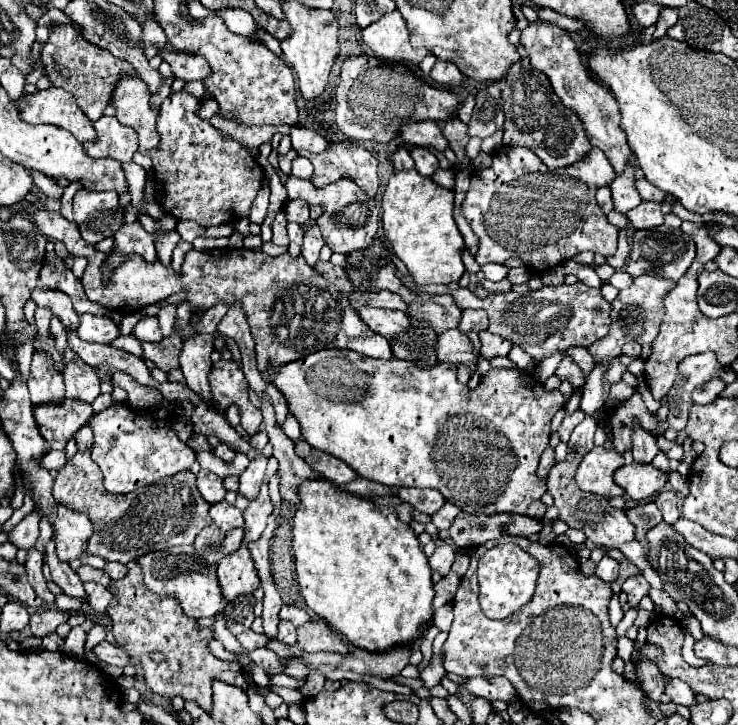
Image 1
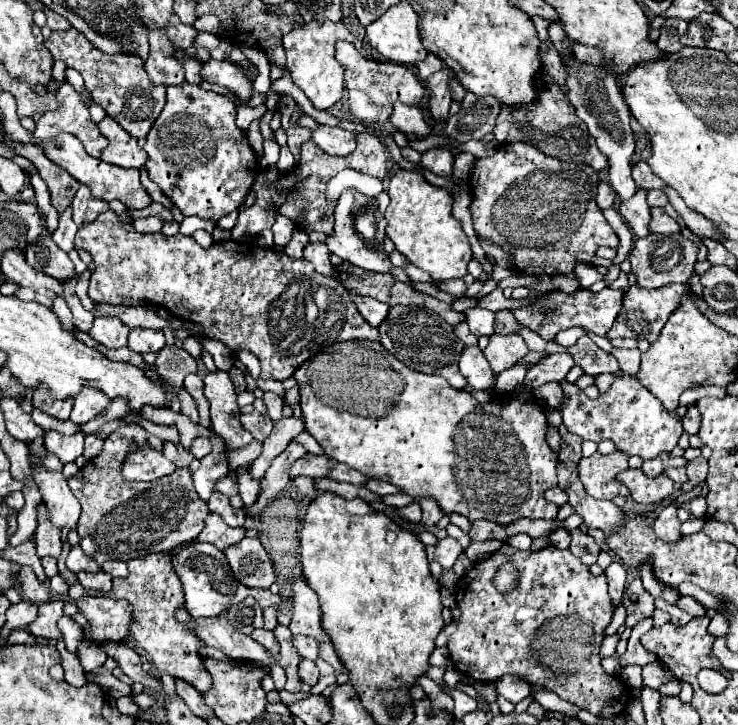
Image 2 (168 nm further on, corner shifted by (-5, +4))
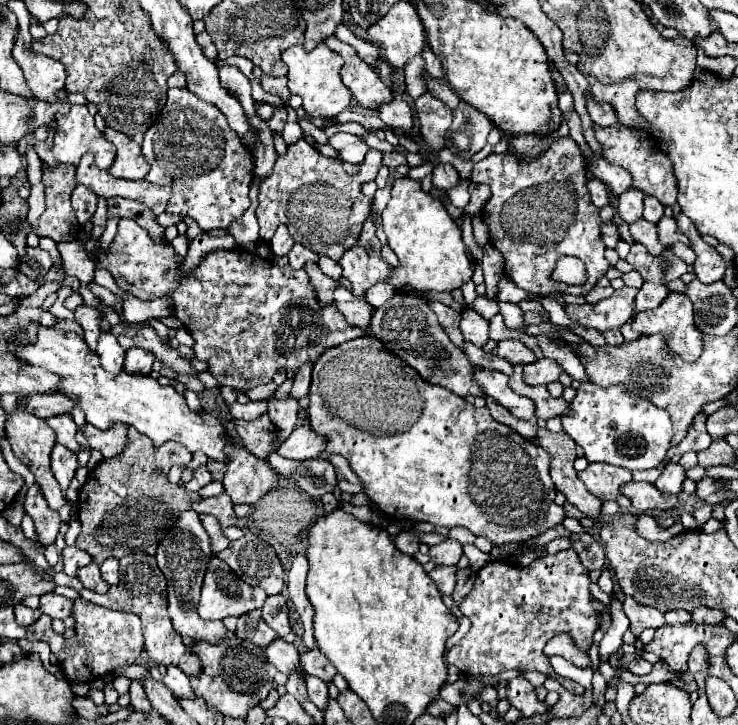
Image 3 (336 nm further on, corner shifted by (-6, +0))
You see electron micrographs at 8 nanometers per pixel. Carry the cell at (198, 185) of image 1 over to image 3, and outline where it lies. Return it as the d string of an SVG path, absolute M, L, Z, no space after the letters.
M170 88L168 100L164 110L160 112L160 118L148 128L142 142L142 154L152 166L146 180L158 186L170 184L172 196L168 204L168 212L172 214L184 214L198 222L202 230L212 228L228 228L232 220L240 218L246 208L250 206L250 184L254 180L254 158L252 152L240 142L236 134L232 134L224 114L216 110L216 106L200 100L196 94L192 94L188 88Z

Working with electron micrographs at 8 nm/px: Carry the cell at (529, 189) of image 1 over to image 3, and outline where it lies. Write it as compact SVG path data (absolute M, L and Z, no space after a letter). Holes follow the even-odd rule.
M570 136L554 140L548 150L534 160L518 162L510 152L490 154L474 164L470 180L488 184L492 190L482 218L488 226L490 242L504 256L506 276L518 288L542 296L550 292L586 296L596 286L598 278L612 268L604 258L600 210L590 202L586 188L586 164ZM558 256L580 258L586 264L588 282L584 286L566 286L552 280Z

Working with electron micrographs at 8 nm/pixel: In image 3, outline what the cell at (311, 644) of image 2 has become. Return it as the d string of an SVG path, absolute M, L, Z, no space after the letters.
M314 648L310 652L302 652L300 654L300 666L308 676L318 676L326 684L332 682L332 678L336 676L336 668L318 648Z

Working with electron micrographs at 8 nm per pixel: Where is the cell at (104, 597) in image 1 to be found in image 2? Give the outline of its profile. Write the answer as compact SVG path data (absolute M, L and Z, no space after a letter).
M79 572L77 574L79 582L85 586L85 590L95 590L95 592L109 592L111 590L111 576L107 572Z

